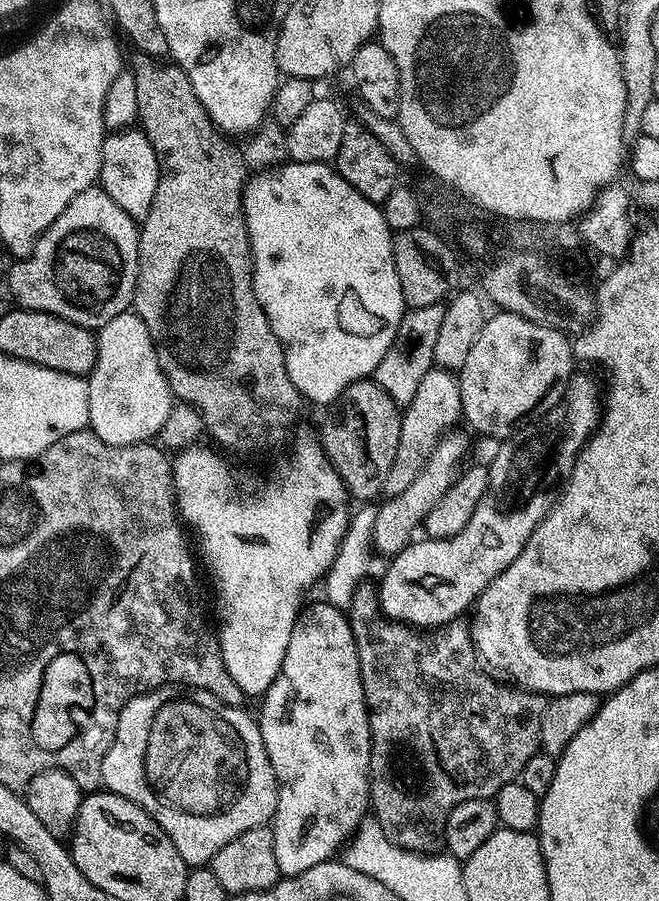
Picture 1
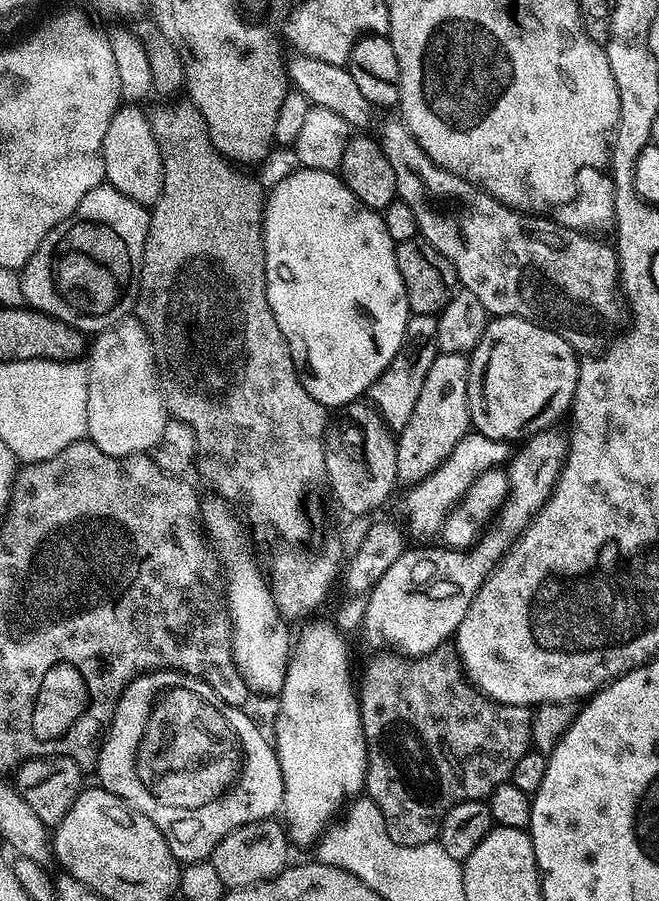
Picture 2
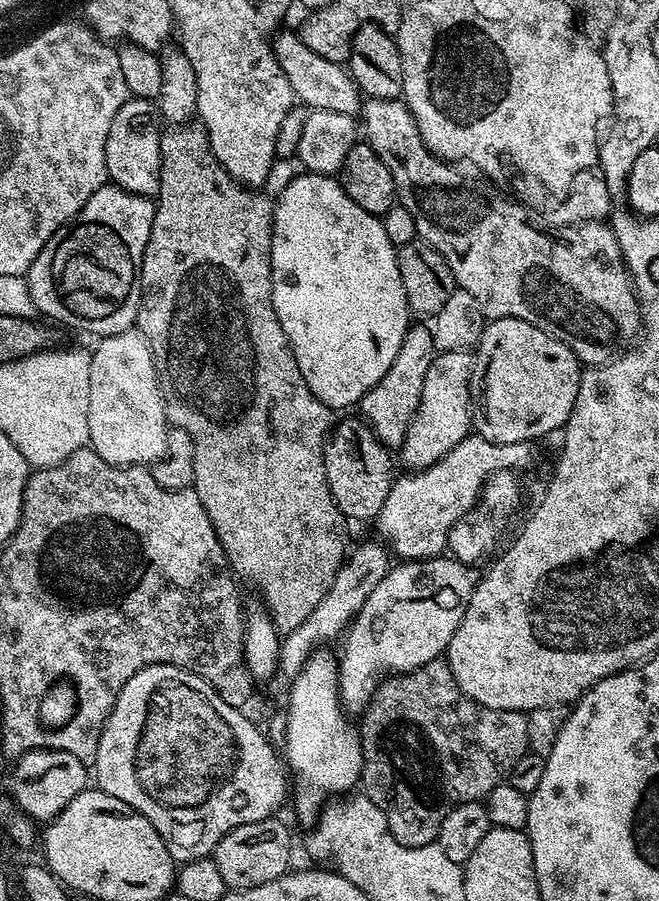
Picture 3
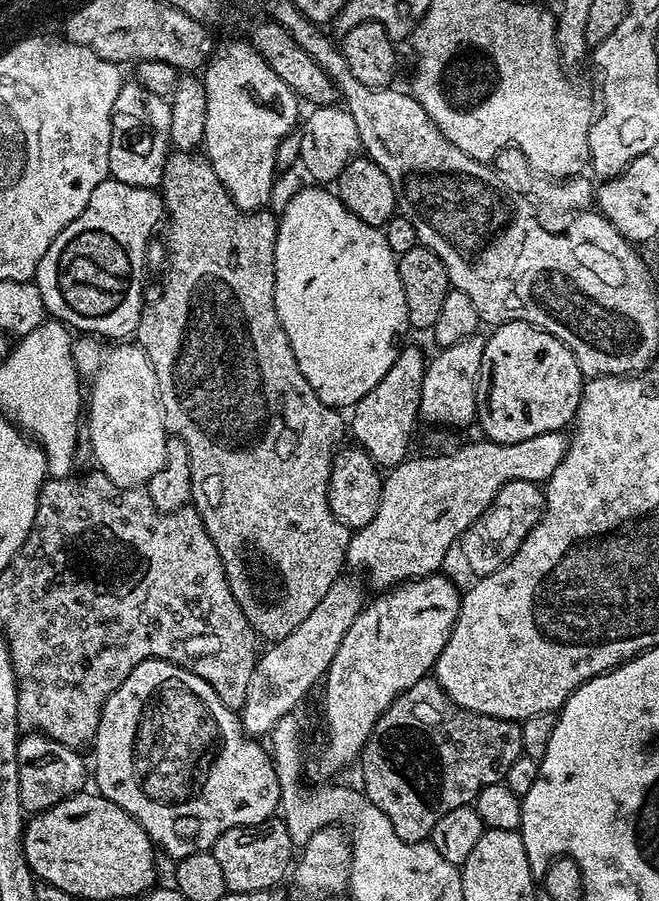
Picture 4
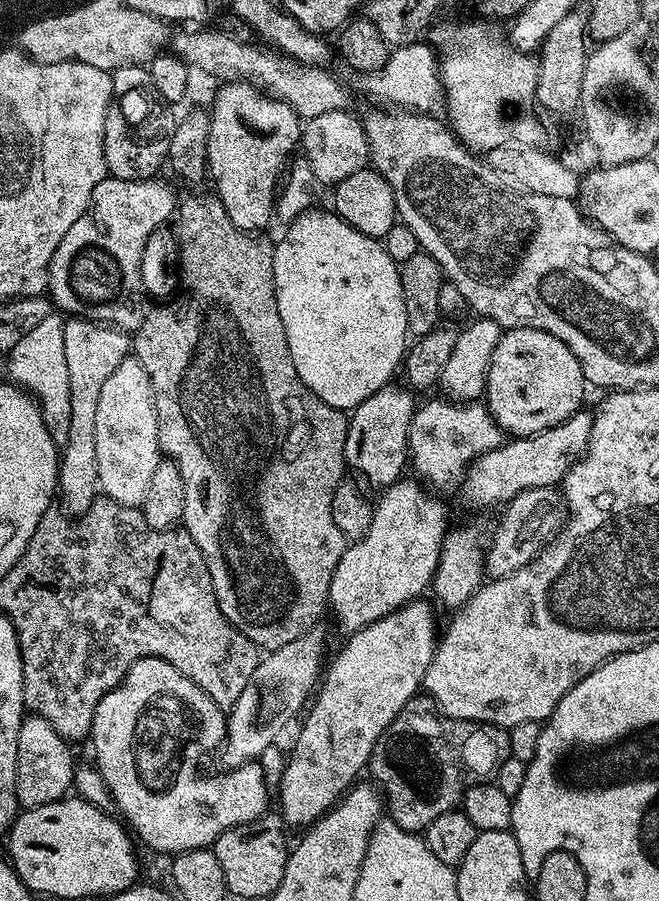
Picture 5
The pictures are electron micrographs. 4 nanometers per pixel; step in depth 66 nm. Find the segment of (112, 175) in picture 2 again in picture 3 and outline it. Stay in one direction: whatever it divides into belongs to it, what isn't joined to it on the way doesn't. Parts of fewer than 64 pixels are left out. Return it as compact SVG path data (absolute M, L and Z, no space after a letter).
M129 98L124 101L123 106L118 110L118 114L114 114L114 122L110 122L110 134L106 138L106 170L108 171L108 180L118 188L124 188L128 192L149 198L155 197L160 190L160 137L162 135L162 128L161 125L156 125L156 120L158 121L158 108L153 101Z

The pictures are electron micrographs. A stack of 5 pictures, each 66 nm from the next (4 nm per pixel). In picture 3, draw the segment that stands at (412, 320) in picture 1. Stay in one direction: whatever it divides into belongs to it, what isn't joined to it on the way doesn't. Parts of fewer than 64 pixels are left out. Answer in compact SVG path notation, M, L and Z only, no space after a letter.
M424 322L416 323L409 327L402 338L402 346L394 362L390 362L390 370L382 374L380 381L364 395L358 405L359 411L364 411L361 412L363 419L372 425L372 433L389 450L399 449L404 443L406 430L418 410L418 402L422 402L422 385L426 383L426 374L438 355L431 327Z

